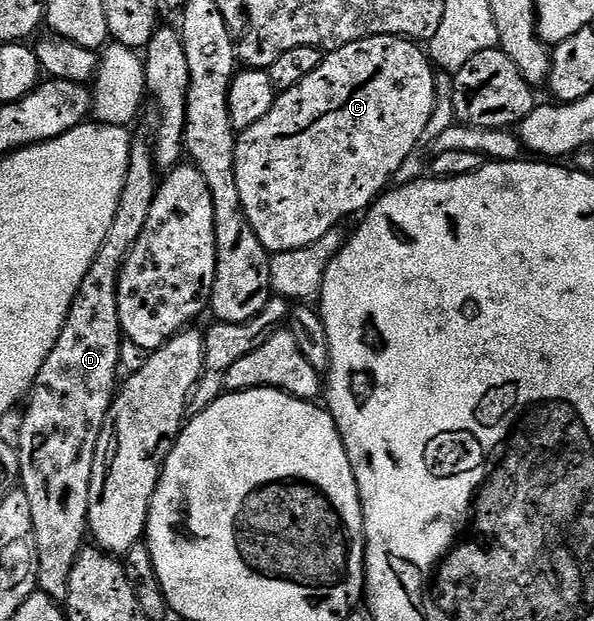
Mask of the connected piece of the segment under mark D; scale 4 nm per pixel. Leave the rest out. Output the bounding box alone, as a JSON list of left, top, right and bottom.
[18,135,158,602]

